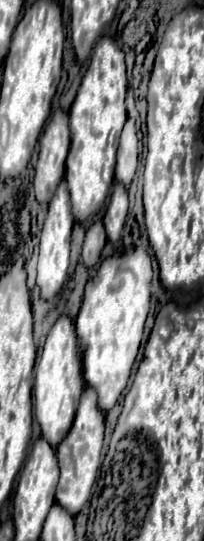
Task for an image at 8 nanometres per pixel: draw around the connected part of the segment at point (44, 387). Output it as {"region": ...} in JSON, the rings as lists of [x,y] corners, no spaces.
{"region":[[[62,315],[46,337],[46,345],[42,351],[42,359],[36,365],[36,383],[34,383],[34,415],[42,425],[42,437],[52,445],[58,447],[64,435],[68,435],[72,427],[72,419],[76,415],[76,407],[80,395],[86,387],[82,379],[82,361],[78,357],[78,339],[74,331],[74,321],[68,315]]]}

